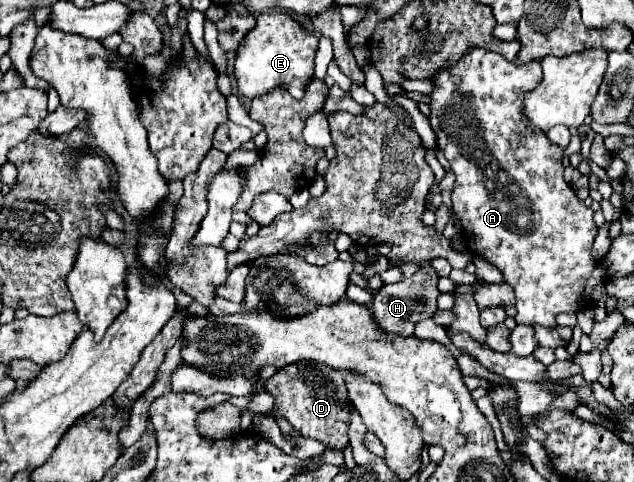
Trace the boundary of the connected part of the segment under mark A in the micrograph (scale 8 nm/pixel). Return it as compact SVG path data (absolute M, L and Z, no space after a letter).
M470 48L470 50L452 66L452 68L442 68L442 70L438 70L436 74L432 74L432 78L428 78L428 80L432 80L432 84L434 84L434 90L430 92L430 110L432 110L432 112L430 112L430 124L432 124L432 130L436 132L438 146L440 146L440 150L442 150L442 154L446 156L446 160L450 162L452 172L454 172L454 176L456 176L454 192L452 192L452 206L454 206L454 212L460 216L462 230L464 230L464 240L466 240L470 252L476 252L478 256L482 256L484 260L488 260L488 262L492 262L496 268L500 268L502 274L504 274L504 280L514 288L514 294L516 294L516 310L518 310L518 312L516 312L516 322L518 322L518 324L542 324L542 326L548 326L548 328L556 328L556 316L558 316L560 312L578 312L578 310L584 310L584 308L594 306L594 304L592 304L592 290L594 290L596 286L600 286L600 284L606 284L606 278L608 278L608 260L606 260L606 258L604 258L604 260L594 260L594 258L592 258L592 244L594 244L594 238L596 238L596 234L598 234L598 226L594 224L594 212L592 212L592 208L586 208L586 206L576 198L576 192L572 190L572 186L566 184L564 174L562 174L562 172L564 172L564 166L562 166L562 148L556 146L556 144L552 144L552 142L548 140L548 136L546 136L542 130L530 128L530 124L524 124L524 120L522 120L522 96L542 80L540 62L538 62L538 60L532 60L532 62L526 62L526 64L514 64L514 62L510 62L510 60L506 60L506 58L502 58L502 56L498 56L496 52L482 50L482 48Z

